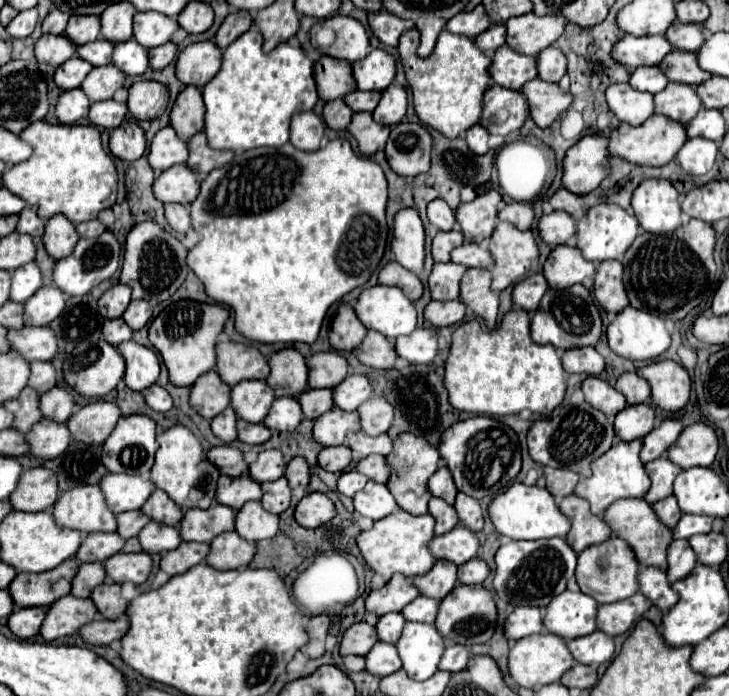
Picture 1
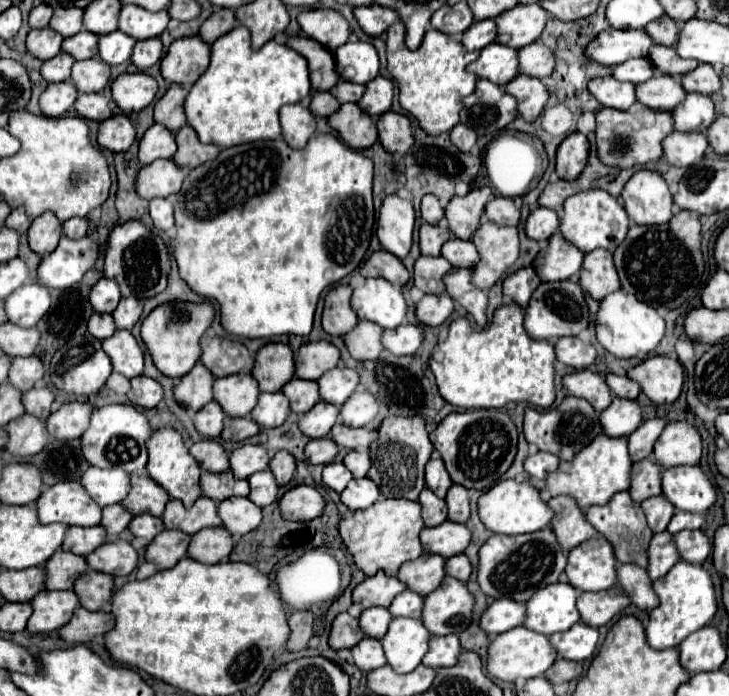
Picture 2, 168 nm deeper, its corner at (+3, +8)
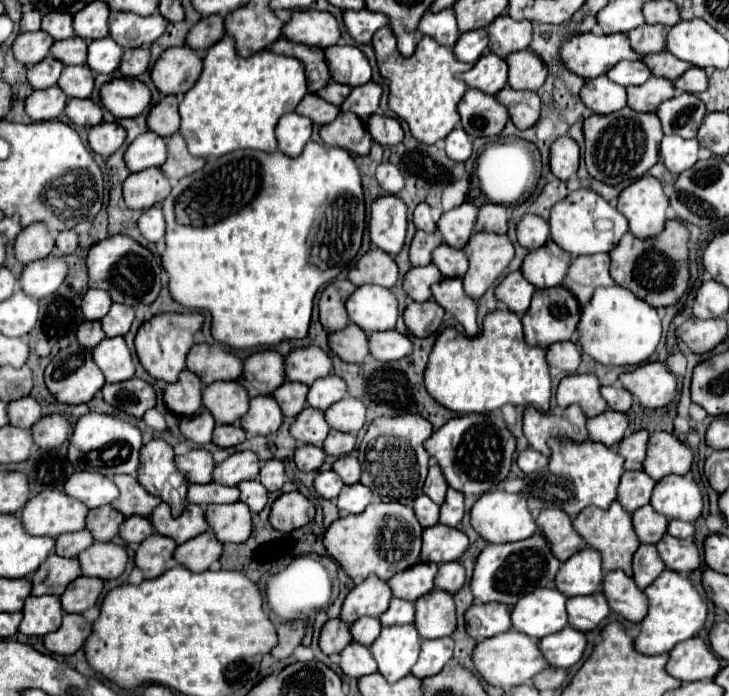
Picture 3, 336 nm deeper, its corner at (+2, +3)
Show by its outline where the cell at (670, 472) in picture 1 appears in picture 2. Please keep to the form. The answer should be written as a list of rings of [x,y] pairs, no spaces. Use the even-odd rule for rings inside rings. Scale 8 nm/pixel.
[[[655,457],[641,459],[633,463],[633,483],[631,483],[631,497],[641,503],[643,499],[661,495],[661,477],[663,467],[655,461]]]

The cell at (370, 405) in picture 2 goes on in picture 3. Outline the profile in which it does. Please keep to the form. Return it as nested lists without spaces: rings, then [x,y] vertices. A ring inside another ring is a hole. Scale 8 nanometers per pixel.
[[[346,396],[346,398],[334,402],[330,408],[326,408],[324,416],[326,416],[326,422],[330,424],[330,428],[348,432],[348,434],[358,434],[358,430],[364,426],[366,406],[358,398]]]

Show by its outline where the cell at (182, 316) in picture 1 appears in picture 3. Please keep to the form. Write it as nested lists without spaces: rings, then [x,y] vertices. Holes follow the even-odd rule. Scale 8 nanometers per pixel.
[[[198,312],[158,314],[152,320],[144,322],[138,328],[138,334],[134,340],[136,354],[138,354],[138,360],[144,366],[144,370],[156,380],[164,380],[164,382],[178,380],[178,374],[186,368],[186,354],[192,348],[194,334],[200,330],[202,322],[204,322],[204,316]]]

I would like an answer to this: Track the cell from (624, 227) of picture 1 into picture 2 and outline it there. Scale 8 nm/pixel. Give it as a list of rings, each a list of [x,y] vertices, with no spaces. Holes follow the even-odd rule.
[[[593,189],[593,191],[577,193],[565,201],[559,231],[565,235],[565,239],[569,239],[569,243],[579,247],[583,253],[591,253],[597,247],[615,251],[617,245],[625,239],[629,227],[631,227],[631,219],[625,207],[607,191]]]

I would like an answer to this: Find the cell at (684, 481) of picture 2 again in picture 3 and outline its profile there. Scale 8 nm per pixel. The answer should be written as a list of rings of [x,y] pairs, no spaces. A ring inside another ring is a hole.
[[[664,476],[656,482],[650,504],[668,520],[694,522],[702,512],[702,494],[688,476]]]

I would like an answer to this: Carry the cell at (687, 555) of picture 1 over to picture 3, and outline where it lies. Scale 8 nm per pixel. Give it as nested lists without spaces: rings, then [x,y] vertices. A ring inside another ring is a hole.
[[[642,544],[632,558],[632,570],[634,570],[634,582],[640,590],[644,590],[648,584],[654,582],[654,578],[660,576],[664,570],[664,564],[656,552],[656,546],[652,544]]]

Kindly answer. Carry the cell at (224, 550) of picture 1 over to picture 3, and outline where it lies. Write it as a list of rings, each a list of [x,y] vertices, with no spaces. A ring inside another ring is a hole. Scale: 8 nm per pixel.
[[[210,530],[186,540],[174,550],[176,562],[194,572],[208,570],[210,564],[220,558],[220,554],[222,554],[222,544],[216,540],[214,532]]]

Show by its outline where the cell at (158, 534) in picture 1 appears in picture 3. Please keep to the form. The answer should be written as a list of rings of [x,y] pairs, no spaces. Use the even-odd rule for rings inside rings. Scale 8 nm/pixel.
[[[130,516],[126,518],[122,524],[120,524],[120,538],[126,542],[126,544],[132,544],[132,542],[142,542],[146,536],[150,536],[154,530],[152,530],[152,524],[148,518],[144,516]]]

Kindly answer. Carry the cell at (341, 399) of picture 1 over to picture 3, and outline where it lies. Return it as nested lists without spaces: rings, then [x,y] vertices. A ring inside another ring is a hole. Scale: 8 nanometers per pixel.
[[[328,374],[328,376],[316,380],[316,382],[310,386],[308,396],[306,396],[306,402],[308,402],[312,408],[326,410],[330,404],[342,400],[346,394],[348,394],[346,382],[344,382],[340,376],[336,376],[336,374]]]

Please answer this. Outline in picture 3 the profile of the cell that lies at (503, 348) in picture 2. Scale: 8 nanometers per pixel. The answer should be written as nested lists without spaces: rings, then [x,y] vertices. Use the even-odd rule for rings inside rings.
[[[494,310],[490,314],[486,314],[484,318],[484,326],[482,326],[482,334],[470,338],[460,334],[456,328],[444,328],[436,342],[434,348],[430,352],[428,364],[426,364],[426,372],[424,372],[424,386],[428,390],[428,394],[440,402],[442,406],[446,406],[452,412],[458,414],[480,414],[486,410],[496,410],[502,408],[504,404],[512,404],[512,406],[534,406],[542,412],[546,412],[550,408],[550,374],[548,374],[548,364],[546,364],[546,350],[536,348],[536,346],[528,346],[524,342],[524,334],[522,334],[522,322],[520,318],[510,312],[510,310]]]

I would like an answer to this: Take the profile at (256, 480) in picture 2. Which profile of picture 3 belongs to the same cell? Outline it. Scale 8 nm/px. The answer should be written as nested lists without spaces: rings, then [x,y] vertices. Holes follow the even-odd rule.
[[[248,480],[238,484],[240,490],[240,502],[244,502],[252,512],[260,512],[266,506],[268,490],[258,480]]]

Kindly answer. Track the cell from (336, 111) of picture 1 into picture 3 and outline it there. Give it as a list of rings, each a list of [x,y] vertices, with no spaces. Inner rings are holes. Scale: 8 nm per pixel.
[[[306,94],[306,96],[302,98],[302,102],[298,104],[298,108],[296,108],[296,114],[306,116],[306,118],[310,118],[314,124],[320,124],[320,126],[332,122],[332,120],[338,116],[338,112],[340,112],[338,106],[322,100],[322,98],[318,98],[316,94]]]

